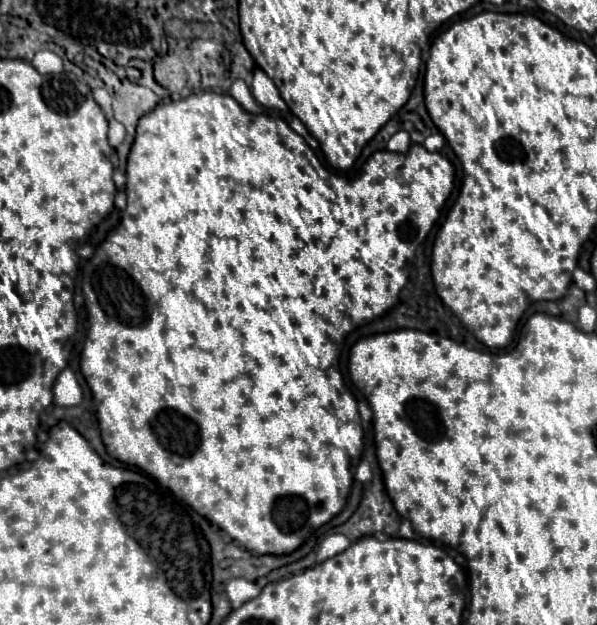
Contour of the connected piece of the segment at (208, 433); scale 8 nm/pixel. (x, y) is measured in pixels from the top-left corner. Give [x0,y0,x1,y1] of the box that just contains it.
[81,89,453,555]

